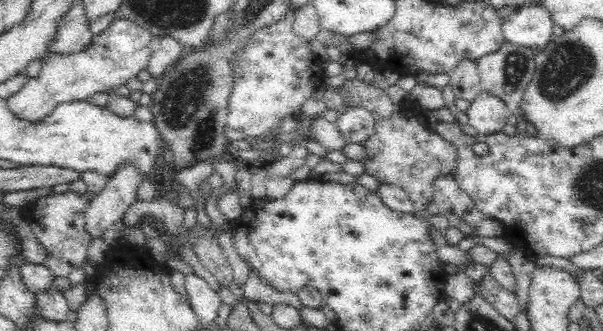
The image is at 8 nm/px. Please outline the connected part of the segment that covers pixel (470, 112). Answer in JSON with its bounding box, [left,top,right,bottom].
[466,90,510,137]

